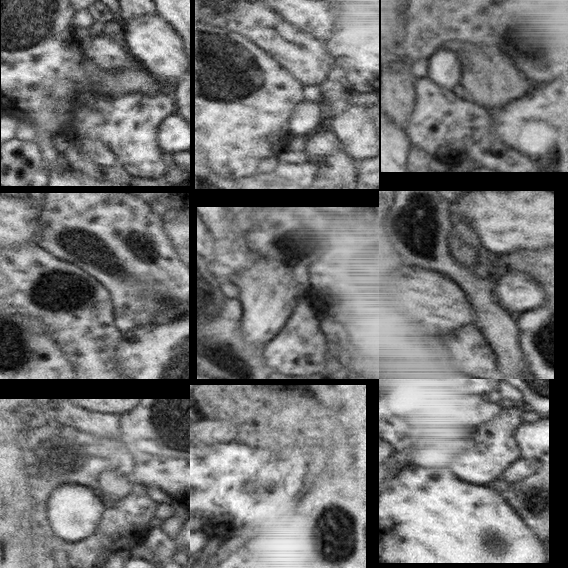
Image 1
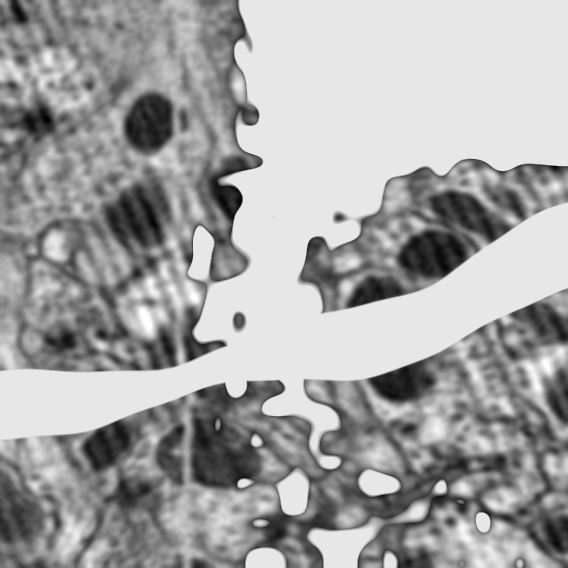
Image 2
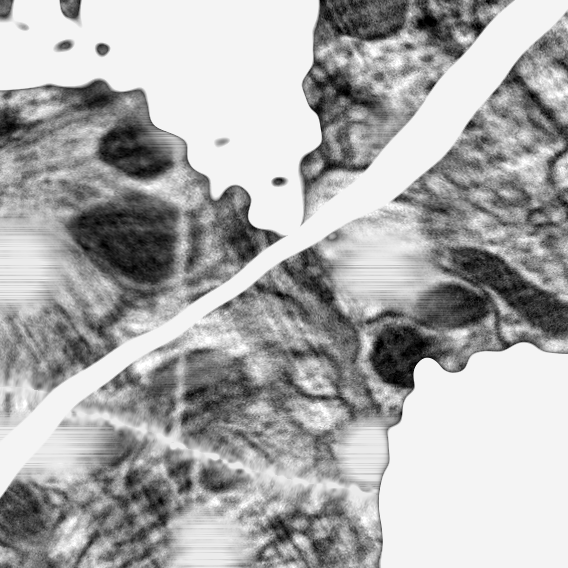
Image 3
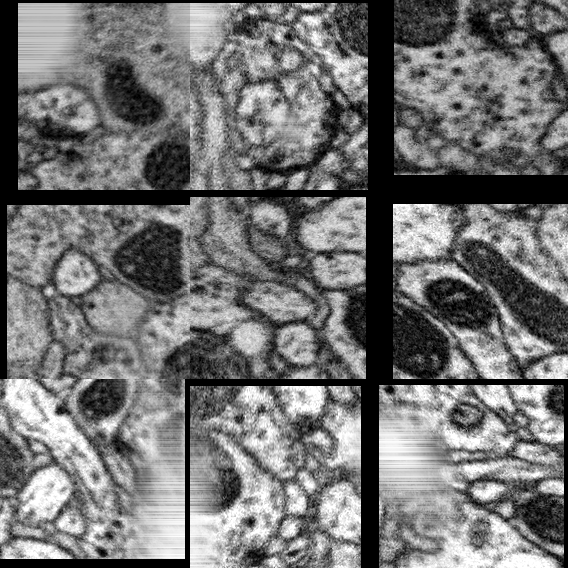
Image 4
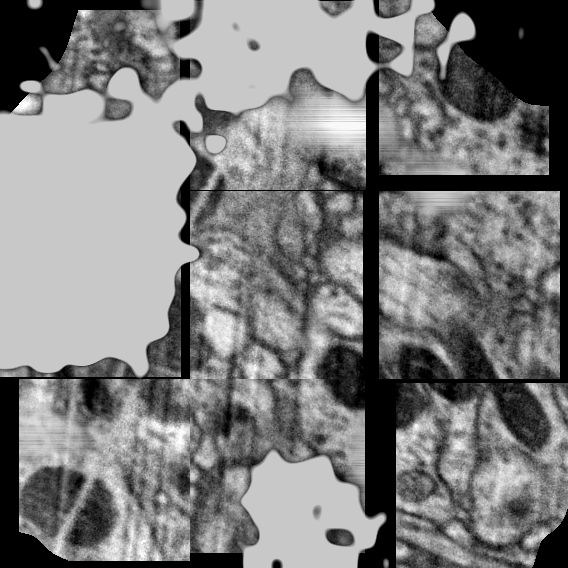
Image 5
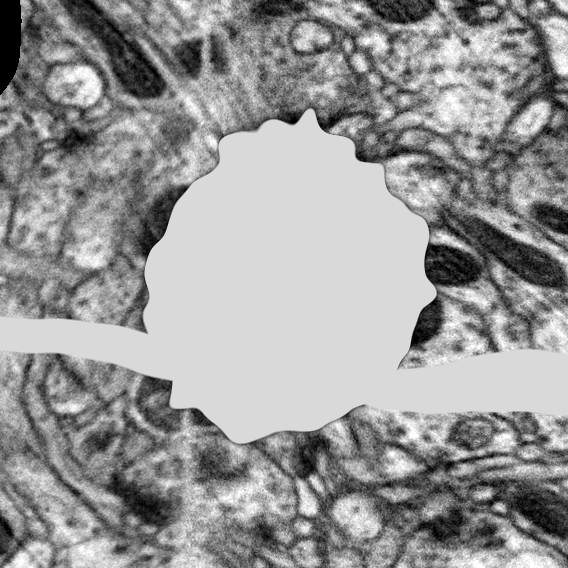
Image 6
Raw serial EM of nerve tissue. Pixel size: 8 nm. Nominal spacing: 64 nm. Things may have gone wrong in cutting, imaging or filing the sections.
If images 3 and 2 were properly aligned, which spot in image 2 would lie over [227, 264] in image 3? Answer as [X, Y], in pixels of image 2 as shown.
[216, 222]

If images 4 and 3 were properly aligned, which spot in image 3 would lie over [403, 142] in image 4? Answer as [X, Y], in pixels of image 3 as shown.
[356, 138]

